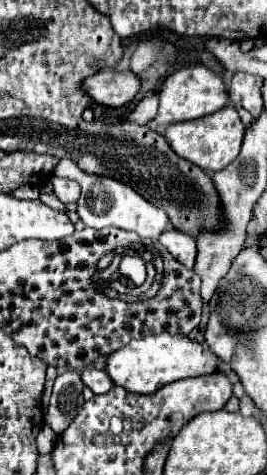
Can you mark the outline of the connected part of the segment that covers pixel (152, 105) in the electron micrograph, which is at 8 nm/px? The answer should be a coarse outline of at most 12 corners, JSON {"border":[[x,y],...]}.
{"border":[[148,93],[126,119],[146,125],[158,111],[158,95]]}

